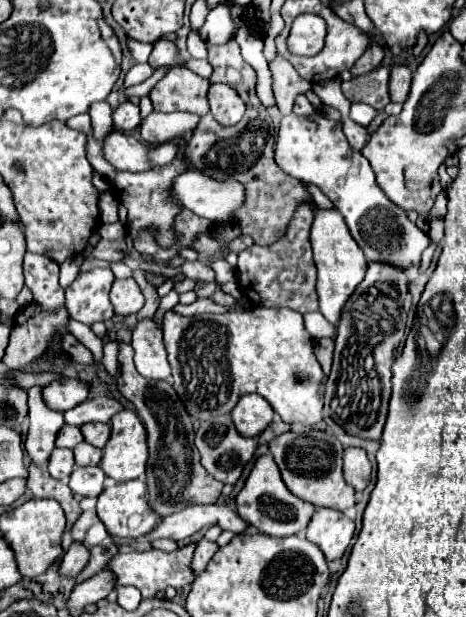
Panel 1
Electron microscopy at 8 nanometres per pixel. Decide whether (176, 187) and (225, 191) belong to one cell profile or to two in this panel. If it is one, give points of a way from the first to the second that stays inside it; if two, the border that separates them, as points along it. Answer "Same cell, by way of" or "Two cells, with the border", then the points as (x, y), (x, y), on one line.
Same cell, by way of (200, 192)

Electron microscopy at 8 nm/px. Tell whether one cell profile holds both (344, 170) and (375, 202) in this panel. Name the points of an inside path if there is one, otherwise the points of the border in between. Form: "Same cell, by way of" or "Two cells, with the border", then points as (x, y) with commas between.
Same cell, by way of (330, 180), (348, 193)

